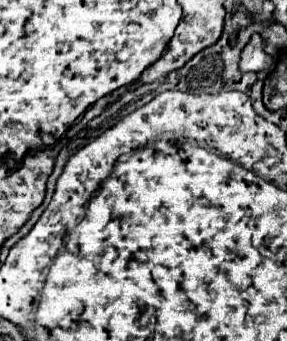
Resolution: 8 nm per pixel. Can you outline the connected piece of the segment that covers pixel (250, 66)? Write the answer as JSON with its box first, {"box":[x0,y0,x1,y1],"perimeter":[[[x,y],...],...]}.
{"box":[239,34,271,72],"perimeter":[[[253,34],[251,42],[245,46],[245,52],[241,54],[241,60],[239,60],[239,68],[243,72],[259,72],[271,64],[271,56],[265,54],[263,46],[265,44],[261,44],[261,36]]]}

